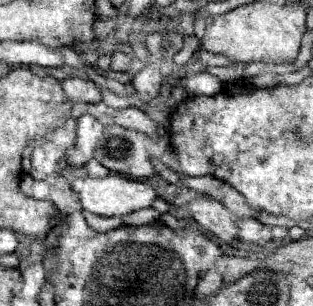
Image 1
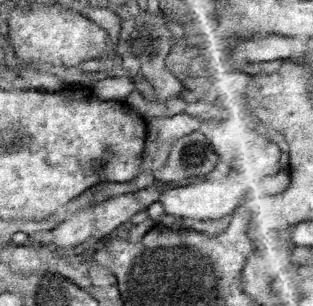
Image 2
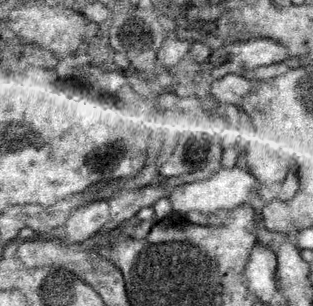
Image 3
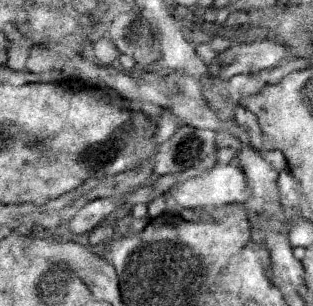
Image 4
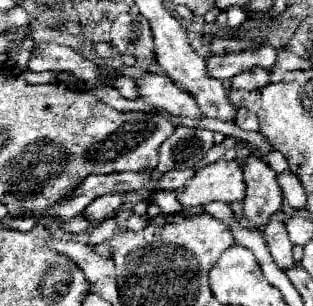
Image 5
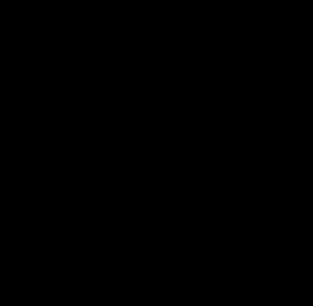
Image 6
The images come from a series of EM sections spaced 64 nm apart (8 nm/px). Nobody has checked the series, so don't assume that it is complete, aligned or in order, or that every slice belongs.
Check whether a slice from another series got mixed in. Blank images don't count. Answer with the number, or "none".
none

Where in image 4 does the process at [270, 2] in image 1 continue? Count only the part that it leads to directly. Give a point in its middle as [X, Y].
[50, 25]

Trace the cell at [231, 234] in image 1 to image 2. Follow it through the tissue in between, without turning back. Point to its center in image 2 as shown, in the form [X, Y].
[117, 211]

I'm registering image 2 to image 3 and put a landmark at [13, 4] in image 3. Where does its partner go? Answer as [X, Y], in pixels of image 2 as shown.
[22, 10]

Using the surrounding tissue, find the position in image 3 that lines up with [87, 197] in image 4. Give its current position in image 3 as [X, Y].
[94, 198]

